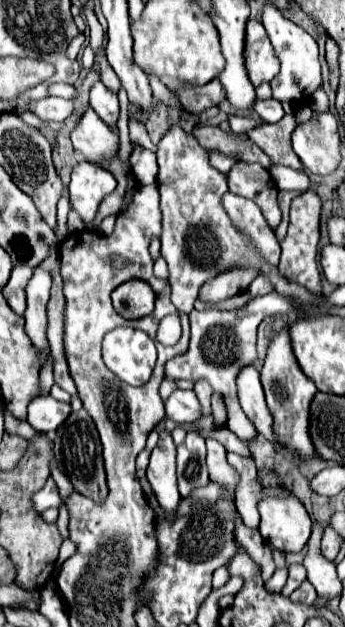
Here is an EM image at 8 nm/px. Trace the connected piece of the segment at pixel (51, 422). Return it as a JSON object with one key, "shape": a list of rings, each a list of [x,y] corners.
{"shape":[[[35,396],[29,404],[29,418],[27,422],[37,432],[53,432],[59,428],[65,418],[71,414],[71,406],[67,402],[57,402],[51,396]]]}

